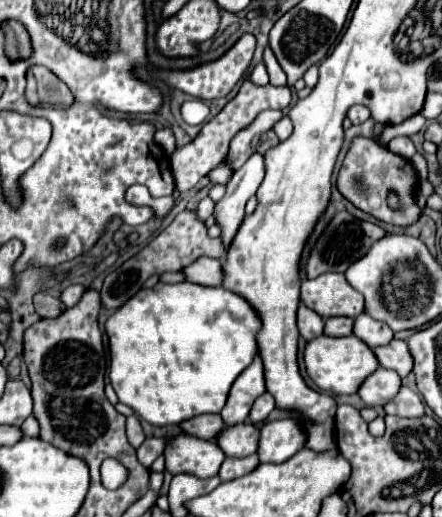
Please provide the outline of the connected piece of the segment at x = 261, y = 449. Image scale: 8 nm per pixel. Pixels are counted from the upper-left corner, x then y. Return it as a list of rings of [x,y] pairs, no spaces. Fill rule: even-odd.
[[[295,419],[267,421],[259,429],[257,455],[261,463],[283,463],[305,447],[305,431]]]

